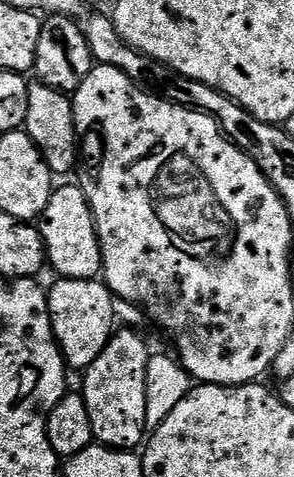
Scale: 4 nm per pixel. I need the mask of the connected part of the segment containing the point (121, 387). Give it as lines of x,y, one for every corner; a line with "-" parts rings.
121,330
112,337
105,352
101,352
101,356
97,356
97,360
93,360
93,364
82,375
81,395
88,406
94,441
98,445
109,446
112,450
131,452
144,445
145,435
149,430
147,365
152,351
147,350
141,335
134,334
131,330

